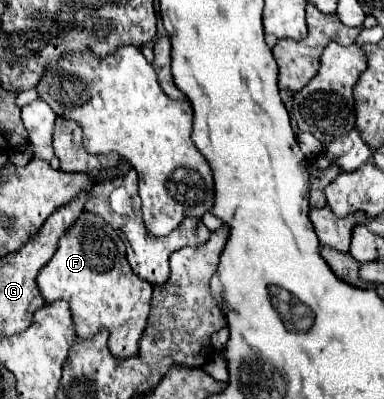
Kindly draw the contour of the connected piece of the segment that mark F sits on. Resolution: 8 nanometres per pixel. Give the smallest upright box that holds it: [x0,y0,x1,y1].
[37,212,153,360]

